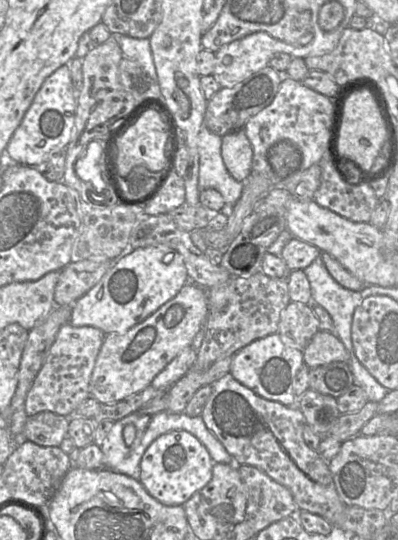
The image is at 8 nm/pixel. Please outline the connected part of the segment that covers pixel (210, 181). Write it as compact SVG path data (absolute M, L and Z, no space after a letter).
M204 124L198 134L198 153L199 153L199 190L215 189L224 198L226 206L234 206L238 201L243 190L243 183L235 180L228 172L221 155L222 137L211 132Z

